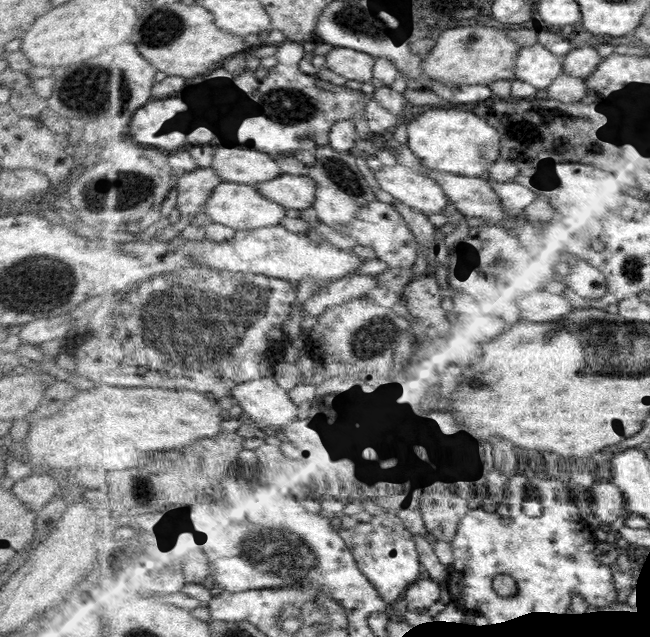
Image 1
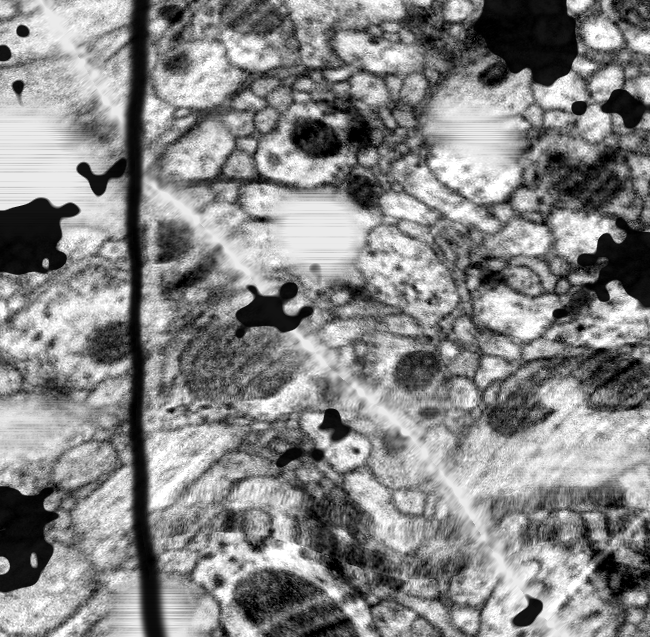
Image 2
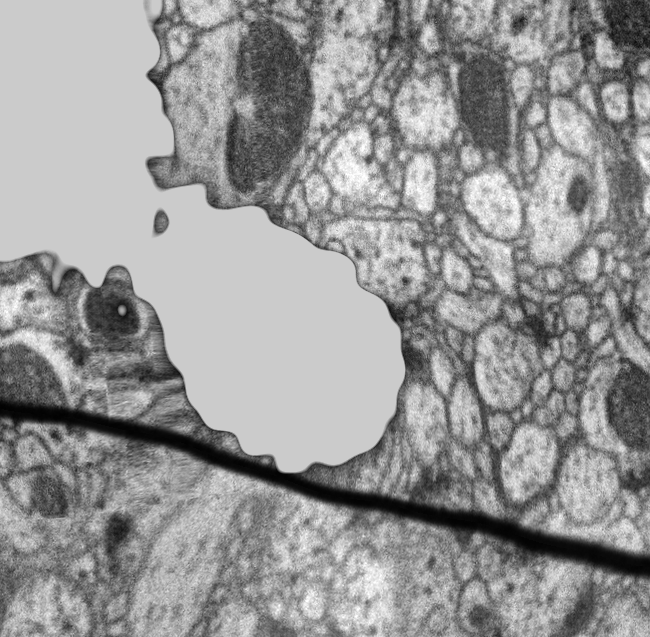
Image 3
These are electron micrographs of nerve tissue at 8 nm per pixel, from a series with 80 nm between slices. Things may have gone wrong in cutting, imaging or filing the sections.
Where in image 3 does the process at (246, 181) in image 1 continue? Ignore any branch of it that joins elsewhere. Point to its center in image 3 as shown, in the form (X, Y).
(464, 412)

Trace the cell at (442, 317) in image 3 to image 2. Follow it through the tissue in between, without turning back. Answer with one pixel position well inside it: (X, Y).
(358, 206)

